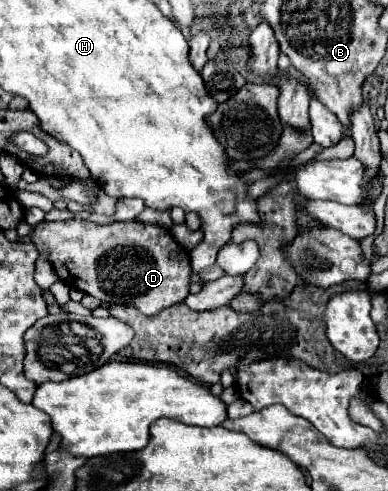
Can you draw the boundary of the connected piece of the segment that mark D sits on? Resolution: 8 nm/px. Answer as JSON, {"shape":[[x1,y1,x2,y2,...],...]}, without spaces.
{"shape":[[66,220,66,222,42,222,30,234,38,252,50,254,50,262,62,282,74,286,90,296,102,300,102,304,128,304,146,316,154,316,160,310,182,302,188,296,190,286,190,258,172,238,172,234,156,224,142,222,112,222,106,226,94,224,90,220]]}

